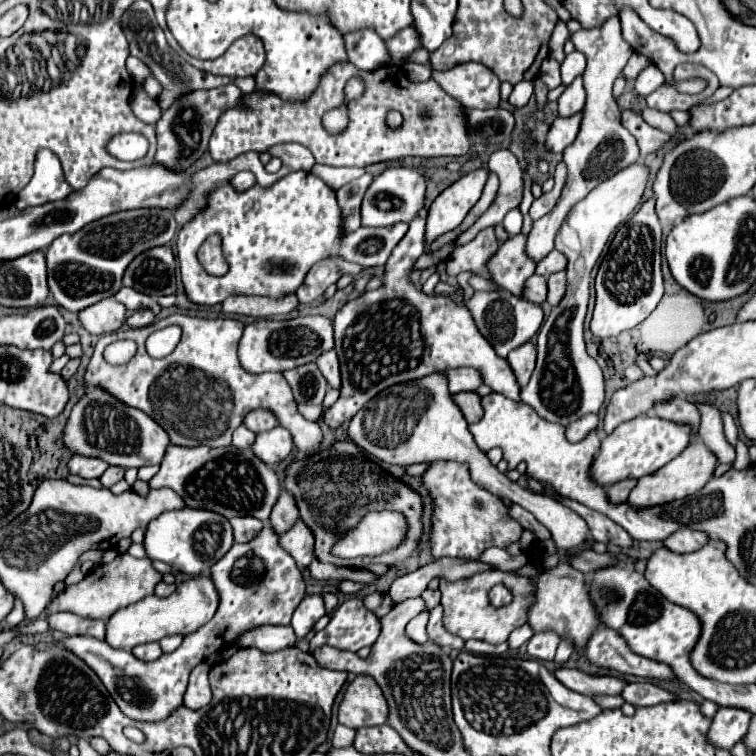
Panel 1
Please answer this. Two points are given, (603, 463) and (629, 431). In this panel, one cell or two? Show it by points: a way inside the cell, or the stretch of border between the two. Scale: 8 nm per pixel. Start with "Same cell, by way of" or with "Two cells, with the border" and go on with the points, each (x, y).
Same cell, by way of (610, 464), (623, 454)

